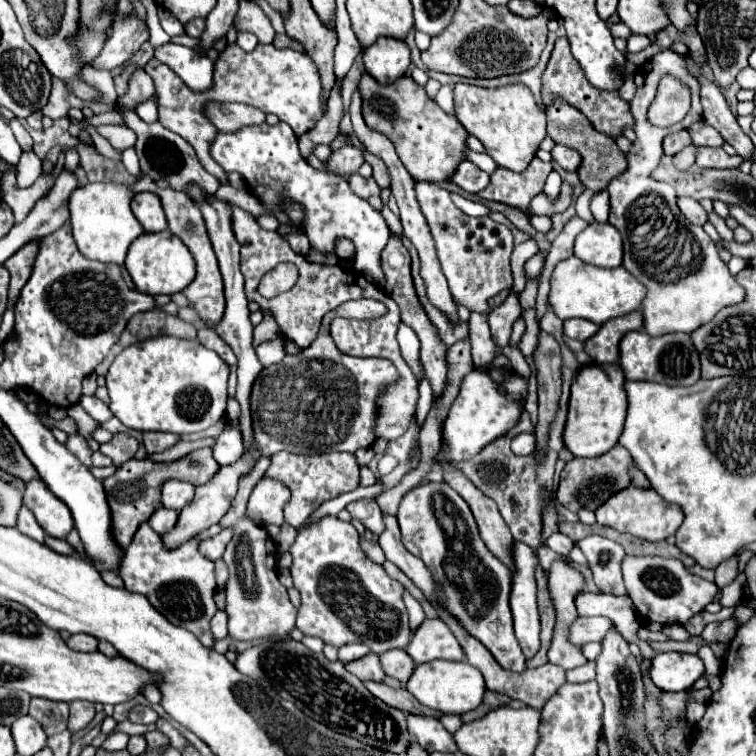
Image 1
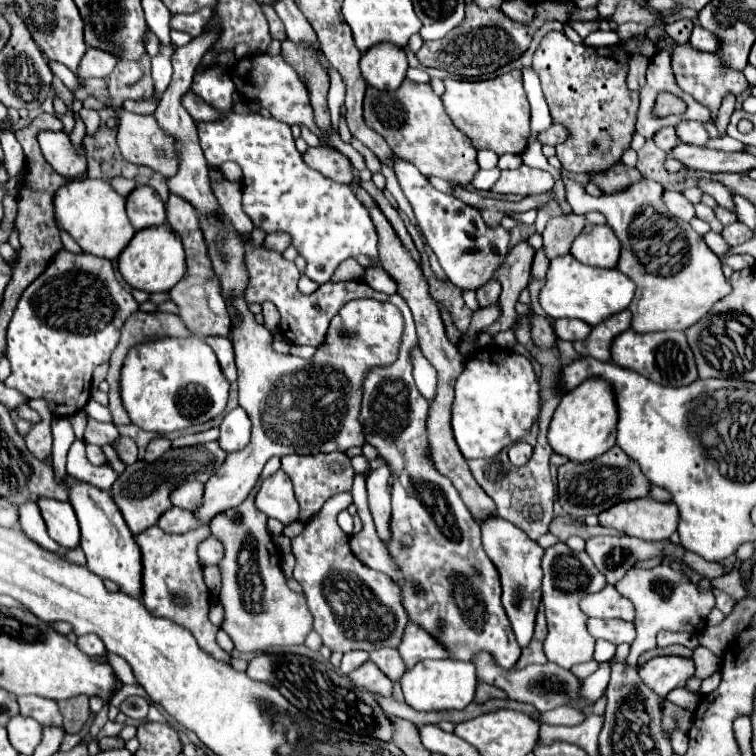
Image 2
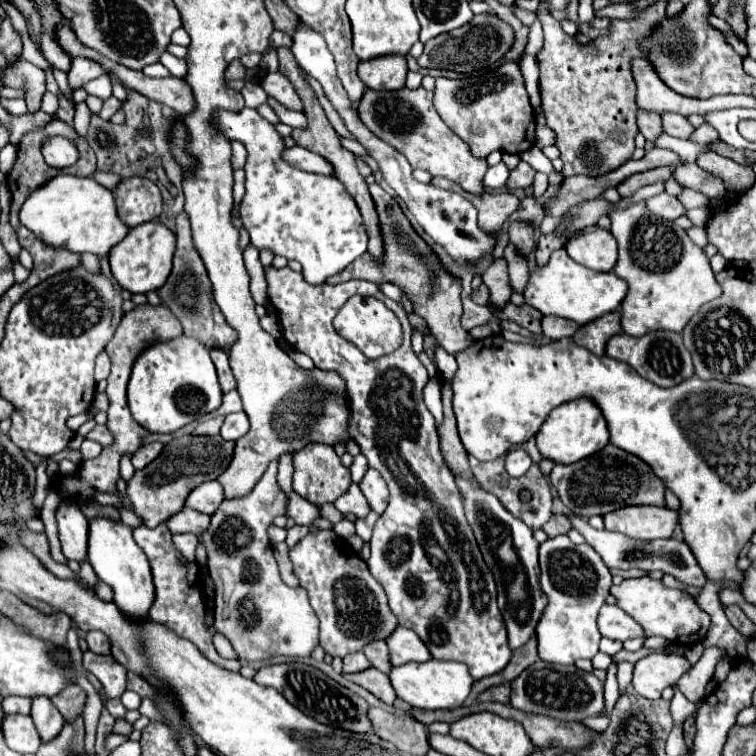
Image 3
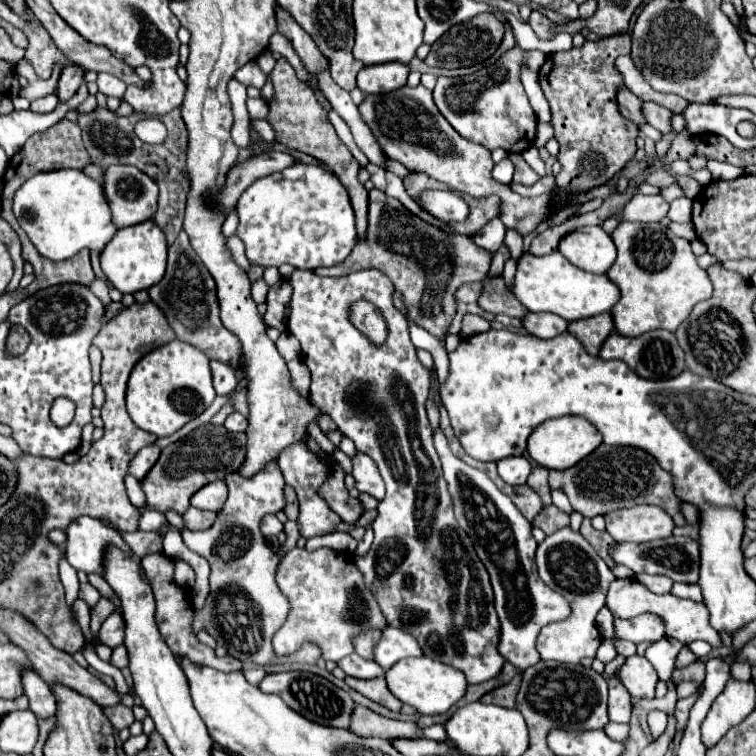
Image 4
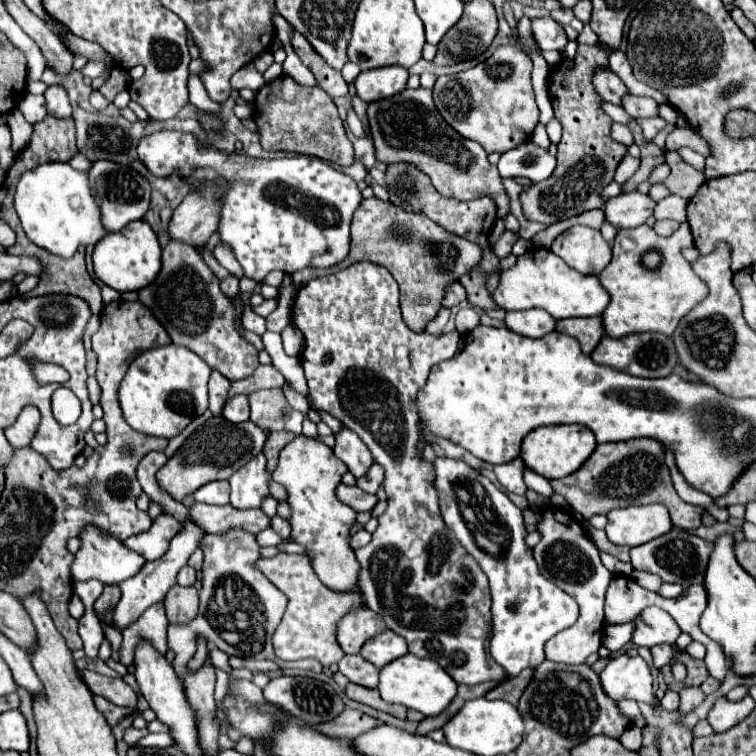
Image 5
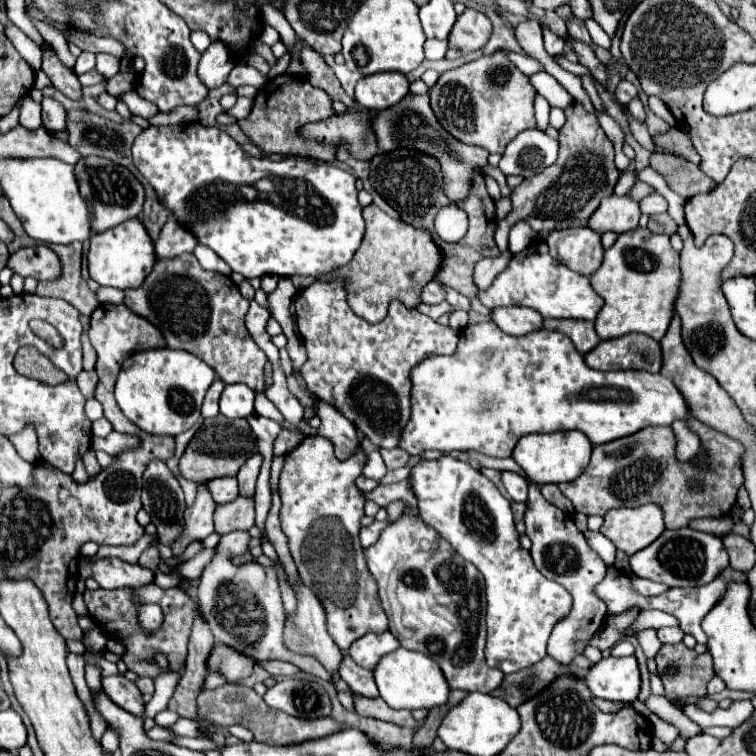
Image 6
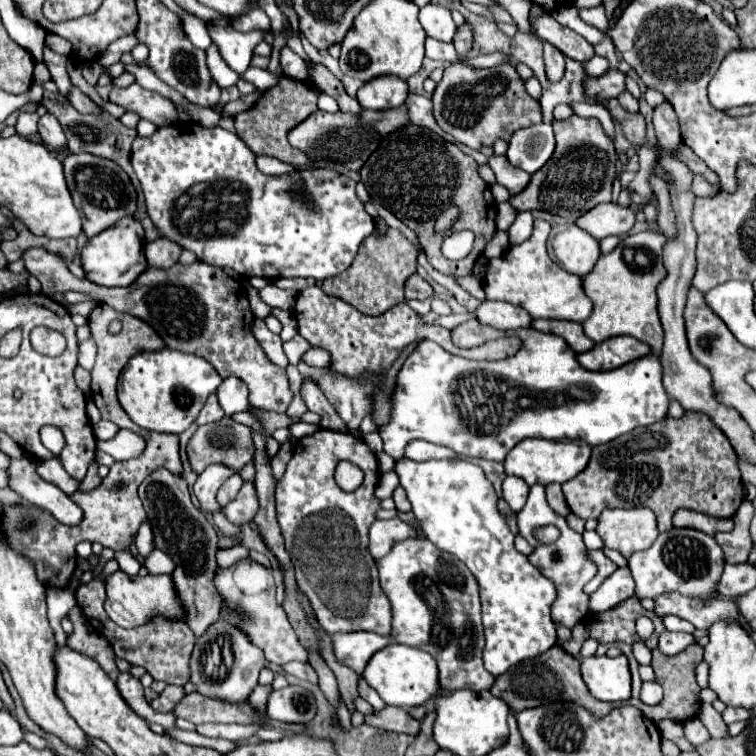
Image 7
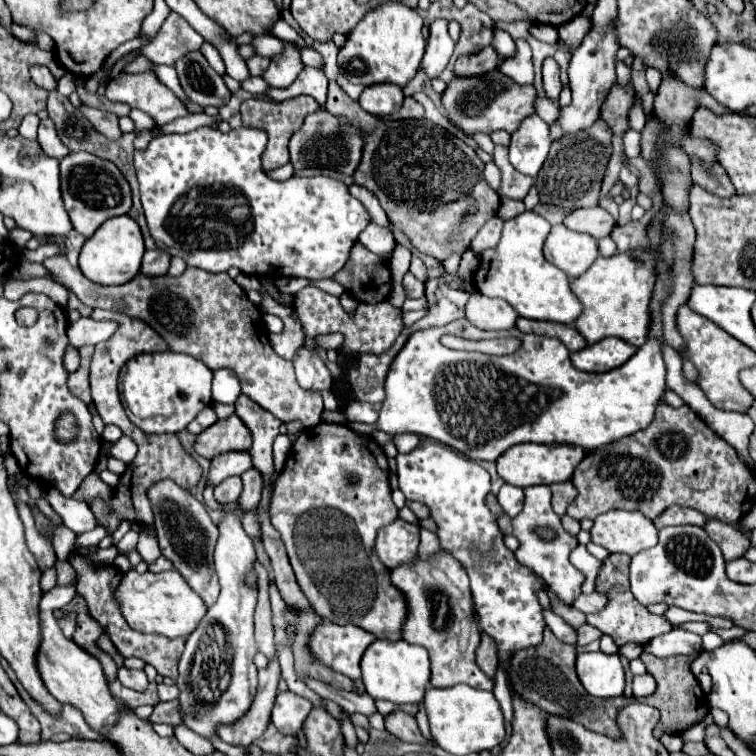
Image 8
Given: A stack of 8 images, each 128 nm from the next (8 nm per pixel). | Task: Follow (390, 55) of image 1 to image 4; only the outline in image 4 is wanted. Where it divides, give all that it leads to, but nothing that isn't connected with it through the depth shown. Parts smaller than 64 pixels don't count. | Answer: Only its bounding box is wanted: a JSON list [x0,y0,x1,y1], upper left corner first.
[358,64,408,94]

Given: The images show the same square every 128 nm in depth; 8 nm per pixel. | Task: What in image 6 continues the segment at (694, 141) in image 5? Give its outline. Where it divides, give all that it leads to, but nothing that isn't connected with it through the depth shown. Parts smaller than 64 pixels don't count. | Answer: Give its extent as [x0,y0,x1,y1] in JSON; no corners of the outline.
[652,128,700,164]

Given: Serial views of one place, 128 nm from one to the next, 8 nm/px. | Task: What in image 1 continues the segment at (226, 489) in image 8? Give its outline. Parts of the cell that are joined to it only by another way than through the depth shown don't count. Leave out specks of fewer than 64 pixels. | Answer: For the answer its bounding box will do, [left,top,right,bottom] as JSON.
[162,480,196,510]

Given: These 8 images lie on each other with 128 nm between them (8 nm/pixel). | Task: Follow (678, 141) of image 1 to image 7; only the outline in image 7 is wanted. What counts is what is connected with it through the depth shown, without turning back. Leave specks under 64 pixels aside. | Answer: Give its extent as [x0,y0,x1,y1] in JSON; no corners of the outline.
[532,14,594,62]

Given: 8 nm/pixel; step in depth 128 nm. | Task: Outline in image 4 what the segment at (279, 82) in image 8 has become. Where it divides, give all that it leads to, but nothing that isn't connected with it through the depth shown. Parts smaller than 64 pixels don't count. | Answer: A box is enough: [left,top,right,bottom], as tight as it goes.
[234,62,266,88]

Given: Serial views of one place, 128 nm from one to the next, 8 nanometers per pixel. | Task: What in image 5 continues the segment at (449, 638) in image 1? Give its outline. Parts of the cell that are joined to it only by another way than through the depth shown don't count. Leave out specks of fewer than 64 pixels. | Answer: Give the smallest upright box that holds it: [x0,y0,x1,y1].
[360,630,408,668]

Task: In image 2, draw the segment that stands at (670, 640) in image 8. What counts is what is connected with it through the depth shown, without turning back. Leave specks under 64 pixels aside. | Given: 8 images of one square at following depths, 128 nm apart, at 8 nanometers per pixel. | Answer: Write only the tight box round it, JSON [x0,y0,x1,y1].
[588,618,636,644]

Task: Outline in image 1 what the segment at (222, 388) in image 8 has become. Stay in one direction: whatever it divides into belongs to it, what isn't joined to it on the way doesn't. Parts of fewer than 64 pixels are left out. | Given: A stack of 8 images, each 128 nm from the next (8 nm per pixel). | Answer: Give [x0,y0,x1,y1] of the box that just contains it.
[214,400,244,466]

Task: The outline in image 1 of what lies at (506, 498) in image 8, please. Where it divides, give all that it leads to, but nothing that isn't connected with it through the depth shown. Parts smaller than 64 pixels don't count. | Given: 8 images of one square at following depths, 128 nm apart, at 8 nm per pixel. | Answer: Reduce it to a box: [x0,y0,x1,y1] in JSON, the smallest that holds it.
[512,434,536,456]

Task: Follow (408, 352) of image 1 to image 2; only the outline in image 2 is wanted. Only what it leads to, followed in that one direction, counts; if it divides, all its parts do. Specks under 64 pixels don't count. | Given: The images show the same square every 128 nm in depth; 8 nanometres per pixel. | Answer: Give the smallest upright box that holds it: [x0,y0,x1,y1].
[412,348,438,402]

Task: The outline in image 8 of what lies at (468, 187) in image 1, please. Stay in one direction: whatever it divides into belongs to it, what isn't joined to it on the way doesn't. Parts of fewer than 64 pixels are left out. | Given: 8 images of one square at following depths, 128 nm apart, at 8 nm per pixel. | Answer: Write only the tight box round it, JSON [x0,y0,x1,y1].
[510,114,552,178]

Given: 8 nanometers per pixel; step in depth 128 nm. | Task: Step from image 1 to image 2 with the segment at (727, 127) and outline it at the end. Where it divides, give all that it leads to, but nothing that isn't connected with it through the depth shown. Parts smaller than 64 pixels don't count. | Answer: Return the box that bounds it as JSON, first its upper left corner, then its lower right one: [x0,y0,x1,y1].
[672,42,750,112]

